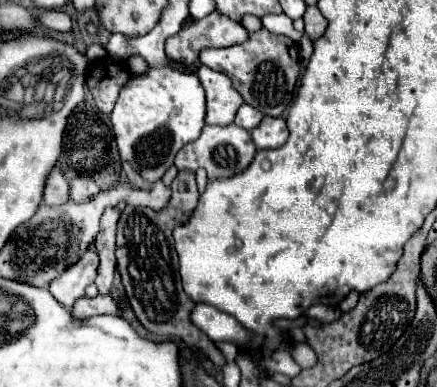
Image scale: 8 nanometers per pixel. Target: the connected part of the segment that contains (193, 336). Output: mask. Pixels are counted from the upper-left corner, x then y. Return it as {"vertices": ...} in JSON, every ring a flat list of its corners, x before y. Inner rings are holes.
{"vertices":[[180,171,172,183,172,199,162,211,152,211,144,207,126,205,118,221,116,237,116,259,128,301,140,319,140,323,154,333,158,339,182,339,188,345,198,347,216,365,224,365,224,357,214,347,212,339,204,337,202,331,190,321,192,299,182,289,178,275,178,255,172,243,172,229,188,219,198,203,198,191,192,171],[184,187,184,189,182,189]]}

